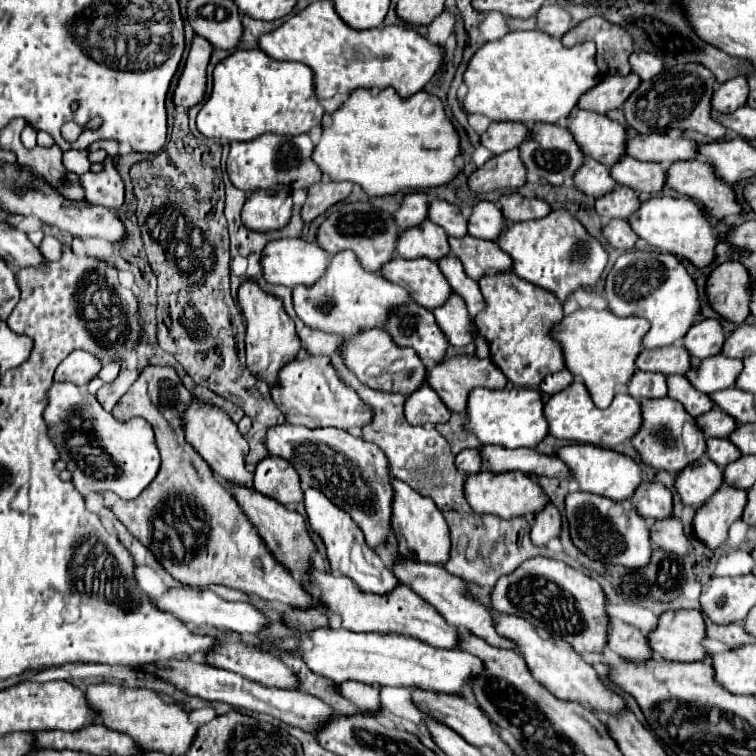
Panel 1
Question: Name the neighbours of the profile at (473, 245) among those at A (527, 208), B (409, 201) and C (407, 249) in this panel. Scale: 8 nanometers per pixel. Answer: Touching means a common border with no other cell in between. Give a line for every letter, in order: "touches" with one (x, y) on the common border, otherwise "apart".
A: apart
B: apart
C: touches (448, 245)

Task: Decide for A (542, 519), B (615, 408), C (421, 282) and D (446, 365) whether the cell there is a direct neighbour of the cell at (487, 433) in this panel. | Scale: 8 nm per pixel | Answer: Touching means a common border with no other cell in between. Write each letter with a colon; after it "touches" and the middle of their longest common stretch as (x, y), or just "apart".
A: apart
B: touches (545, 419)
C: apart
D: touches (481, 387)

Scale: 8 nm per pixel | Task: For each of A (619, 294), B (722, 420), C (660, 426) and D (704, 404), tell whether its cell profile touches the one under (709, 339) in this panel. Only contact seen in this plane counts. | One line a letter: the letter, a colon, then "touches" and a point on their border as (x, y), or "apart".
A: touches (688, 329)
B: apart
C: apart
D: apart

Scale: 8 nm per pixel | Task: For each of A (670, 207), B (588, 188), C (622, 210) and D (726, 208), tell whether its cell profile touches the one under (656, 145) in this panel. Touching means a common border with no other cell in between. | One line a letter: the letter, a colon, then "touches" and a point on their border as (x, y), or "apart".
A: apart
B: apart
C: apart
D: touches (682, 159)

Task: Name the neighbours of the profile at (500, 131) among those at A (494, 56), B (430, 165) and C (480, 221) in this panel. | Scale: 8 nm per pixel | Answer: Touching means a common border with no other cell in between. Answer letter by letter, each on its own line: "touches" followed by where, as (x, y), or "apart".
A: touches (511, 121)
B: apart
C: apart

